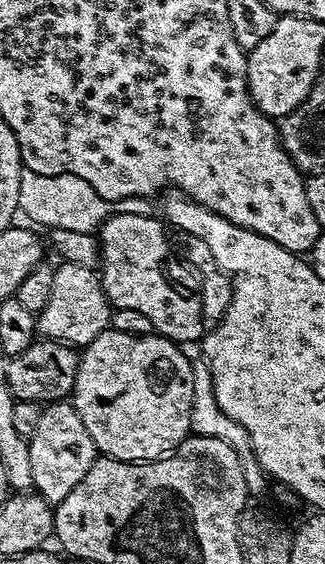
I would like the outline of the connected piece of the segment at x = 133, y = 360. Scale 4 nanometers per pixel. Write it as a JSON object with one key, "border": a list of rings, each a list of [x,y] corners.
{"border":[[[106,330],[103,334],[99,334],[99,338],[95,338],[90,344],[84,345],[83,351],[80,353],[81,361],[75,378],[71,403],[73,409],[79,414],[79,418],[83,418],[83,426],[87,426],[87,434],[91,434],[91,442],[95,442],[97,451],[102,457],[110,460],[128,460],[130,462],[159,460],[162,456],[176,452],[185,437],[190,435],[191,406],[193,405],[193,362],[188,355],[185,357],[180,351],[184,352],[166,336],[156,334],[132,336],[131,334],[123,334],[112,330]]]}

